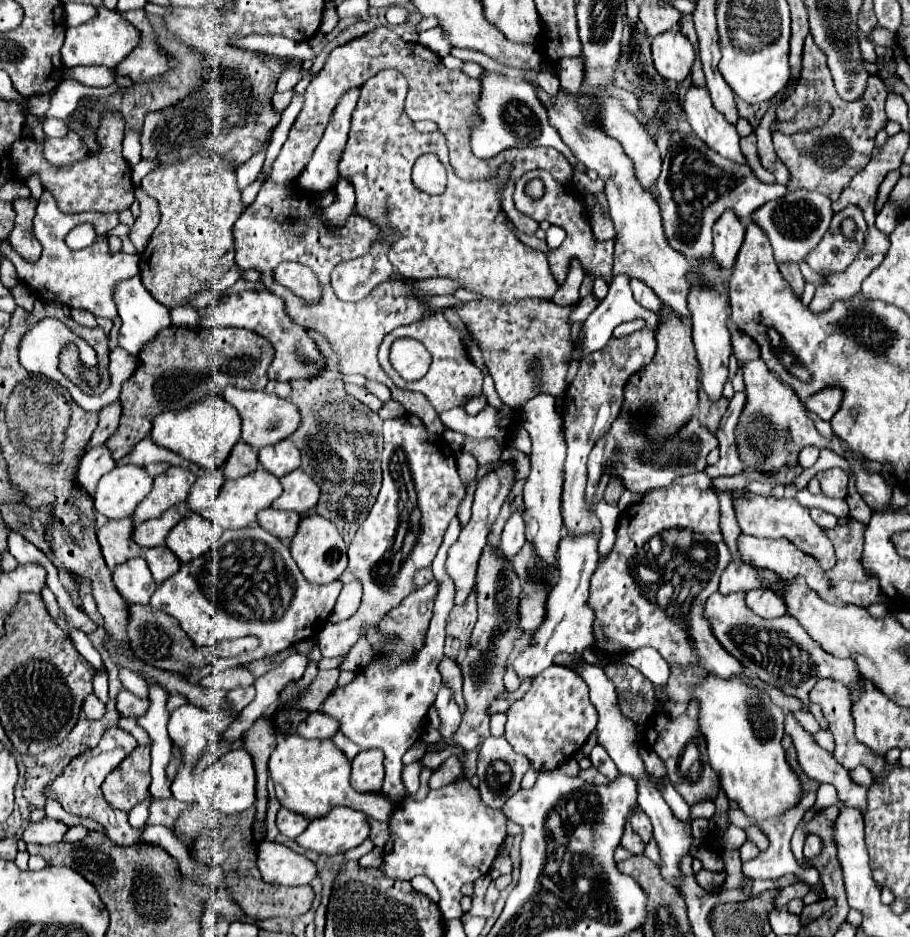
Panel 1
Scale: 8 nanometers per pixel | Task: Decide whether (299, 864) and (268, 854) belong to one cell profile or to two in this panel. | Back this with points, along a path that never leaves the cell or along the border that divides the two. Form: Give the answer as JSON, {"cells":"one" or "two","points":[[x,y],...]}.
{"cells":"one","points":[[278,855]]}

